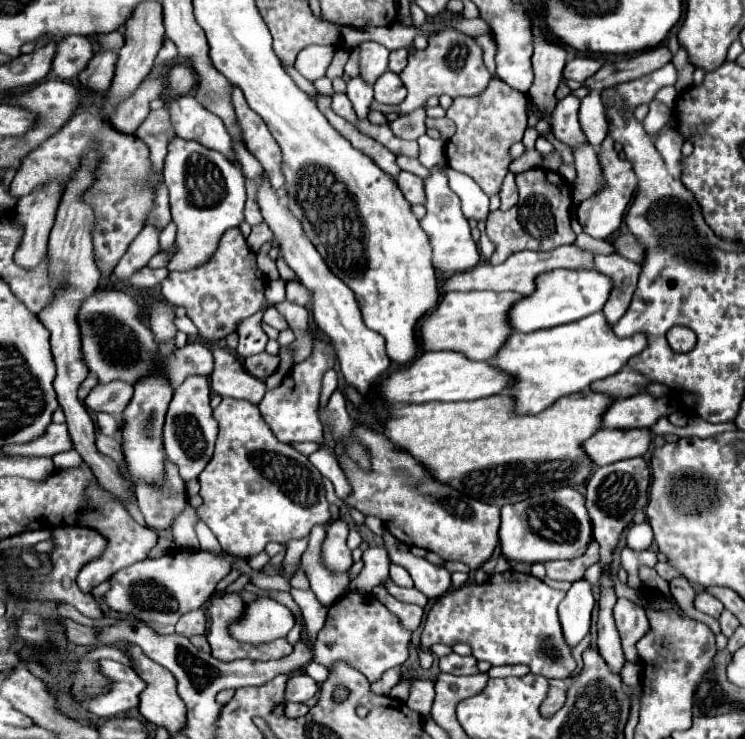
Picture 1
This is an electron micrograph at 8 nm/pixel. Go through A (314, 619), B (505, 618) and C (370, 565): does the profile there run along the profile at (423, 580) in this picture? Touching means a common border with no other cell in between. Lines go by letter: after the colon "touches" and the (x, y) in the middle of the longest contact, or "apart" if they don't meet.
A: apart
B: touches (444, 593)
C: touches (387, 553)

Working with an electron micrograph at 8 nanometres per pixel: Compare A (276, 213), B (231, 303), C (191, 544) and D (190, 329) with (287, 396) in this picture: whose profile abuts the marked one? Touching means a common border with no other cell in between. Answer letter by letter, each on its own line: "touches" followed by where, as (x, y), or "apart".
A: touches (332, 349)
B: apart
C: apart
D: apart

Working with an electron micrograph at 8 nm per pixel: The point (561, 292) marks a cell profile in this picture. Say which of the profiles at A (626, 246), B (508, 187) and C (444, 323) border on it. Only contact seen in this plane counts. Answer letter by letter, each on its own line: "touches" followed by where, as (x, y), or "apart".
A: apart
B: apart
C: touches (507, 313)

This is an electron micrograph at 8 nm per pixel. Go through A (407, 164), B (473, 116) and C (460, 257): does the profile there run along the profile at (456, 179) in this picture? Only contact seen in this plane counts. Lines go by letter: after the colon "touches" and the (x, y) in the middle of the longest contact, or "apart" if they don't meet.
A: apart
B: touches (471, 179)
C: touches (454, 192)

